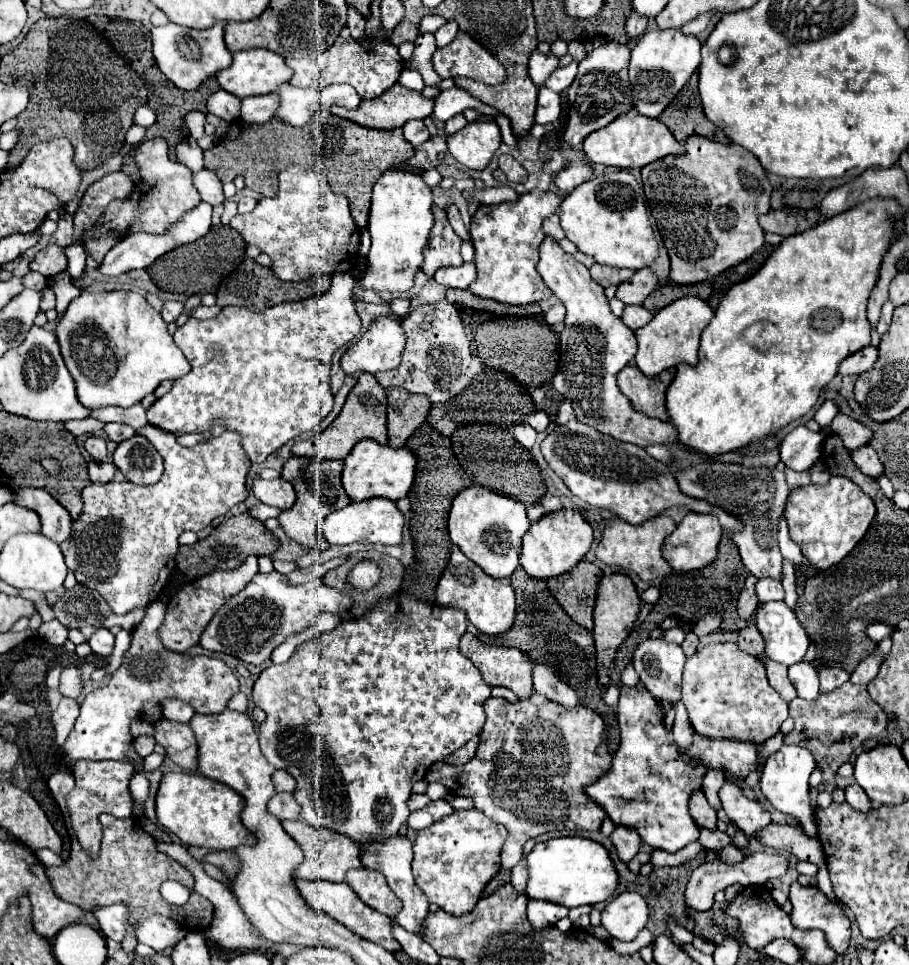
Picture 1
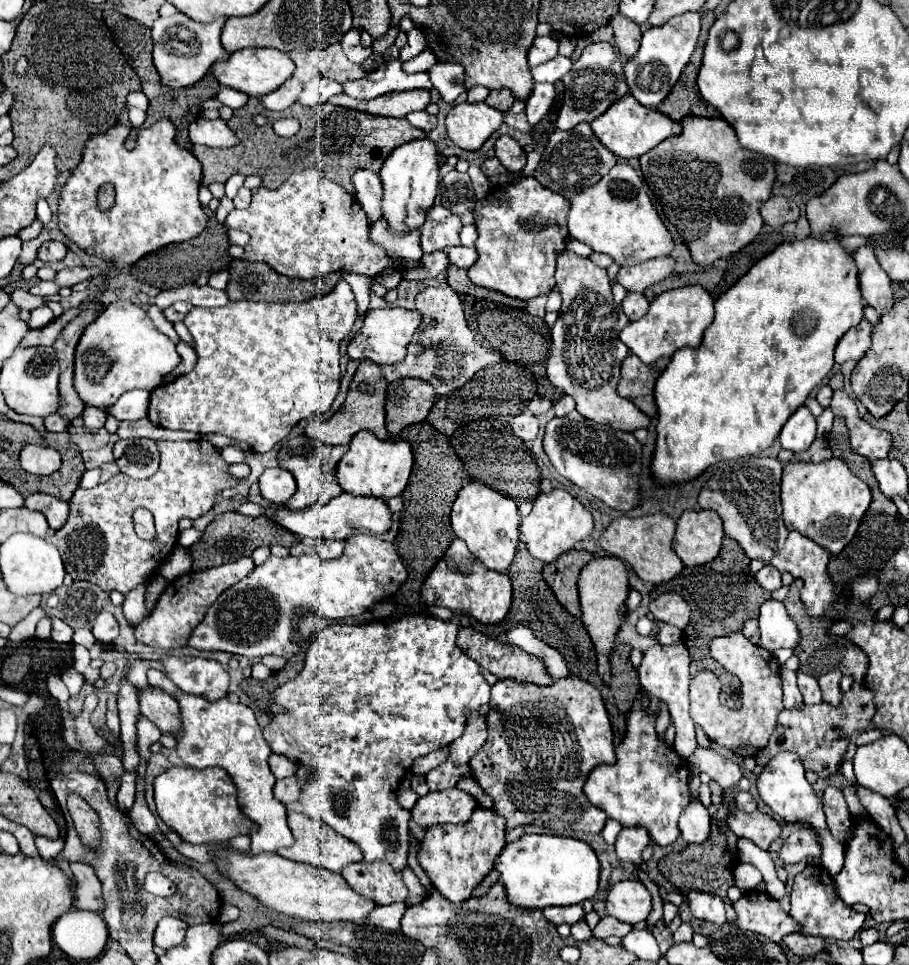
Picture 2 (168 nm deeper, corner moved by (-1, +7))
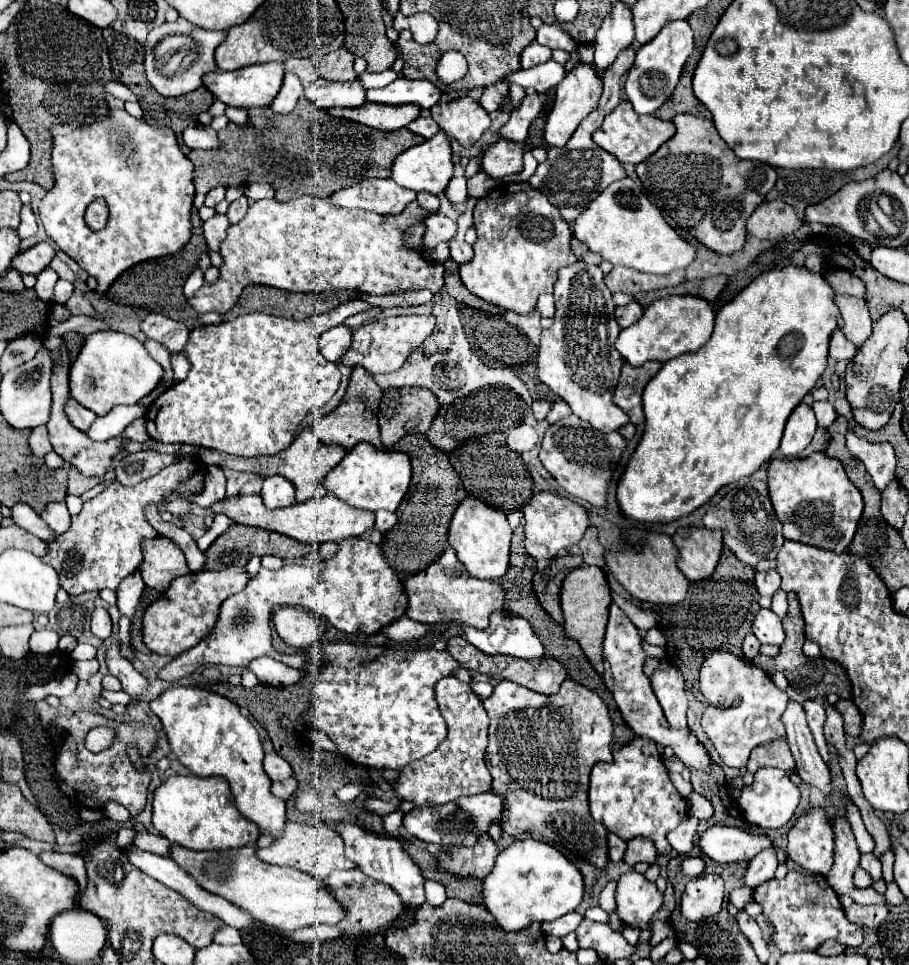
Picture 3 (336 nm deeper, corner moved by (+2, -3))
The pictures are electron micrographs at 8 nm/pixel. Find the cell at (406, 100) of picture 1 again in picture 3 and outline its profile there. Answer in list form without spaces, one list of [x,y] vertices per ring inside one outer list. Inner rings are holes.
[[[365,103],[353,109],[331,107],[327,113],[339,119],[347,119],[347,121],[355,121],[355,123],[379,129],[379,131],[397,131],[397,129],[407,127],[413,119],[417,119],[419,109],[421,107],[417,105],[393,107],[393,105],[383,105],[383,103]]]

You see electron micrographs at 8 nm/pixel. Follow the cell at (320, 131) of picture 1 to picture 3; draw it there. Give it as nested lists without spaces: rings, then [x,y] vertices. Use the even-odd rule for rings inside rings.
[[[305,95],[299,99],[295,111],[277,115],[269,107],[249,109],[253,127],[237,127],[229,123],[219,131],[219,149],[193,149],[189,159],[195,165],[193,183],[197,193],[209,193],[213,187],[245,187],[255,181],[265,181],[275,187],[279,201],[289,201],[301,195],[329,197],[331,193],[361,183],[361,179],[391,177],[391,165],[399,153],[423,143],[421,135],[409,129],[379,131],[353,121],[335,119],[313,105]],[[275,119],[275,125],[269,121]]]

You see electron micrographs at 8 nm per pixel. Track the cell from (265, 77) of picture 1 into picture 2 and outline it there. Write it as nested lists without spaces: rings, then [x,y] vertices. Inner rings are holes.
[[[250,47],[250,49],[240,49],[240,51],[232,53],[230,59],[226,59],[226,61],[218,61],[212,67],[212,73],[220,85],[232,87],[232,89],[242,91],[246,95],[260,97],[264,93],[270,93],[272,89],[278,89],[286,79],[290,79],[294,73],[294,63],[286,53],[282,53],[278,49]]]

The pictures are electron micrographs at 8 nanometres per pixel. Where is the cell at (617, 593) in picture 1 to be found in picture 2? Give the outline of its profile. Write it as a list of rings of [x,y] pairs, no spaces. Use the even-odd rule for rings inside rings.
[[[596,557],[584,567],[580,573],[580,605],[582,605],[582,623],[596,647],[598,657],[598,675],[604,683],[610,681],[610,651],[616,643],[616,635],[624,623],[626,615],[626,599],[630,593],[628,571],[624,563],[616,557]]]

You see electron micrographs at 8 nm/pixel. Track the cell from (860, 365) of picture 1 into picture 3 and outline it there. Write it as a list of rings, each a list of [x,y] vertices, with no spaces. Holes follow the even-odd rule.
[[[833,331],[831,333],[831,339],[829,339],[829,357],[835,359],[835,361],[841,361],[841,359],[853,359],[857,349],[853,349],[853,345],[841,337],[839,331]]]

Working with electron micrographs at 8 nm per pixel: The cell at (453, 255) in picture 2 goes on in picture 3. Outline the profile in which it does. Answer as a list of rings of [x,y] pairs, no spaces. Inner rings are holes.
[[[453,239],[449,245],[451,245],[451,257],[453,257],[459,265],[461,265],[461,263],[467,263],[467,261],[473,257],[473,247],[467,245],[465,241],[459,243],[459,241]]]

